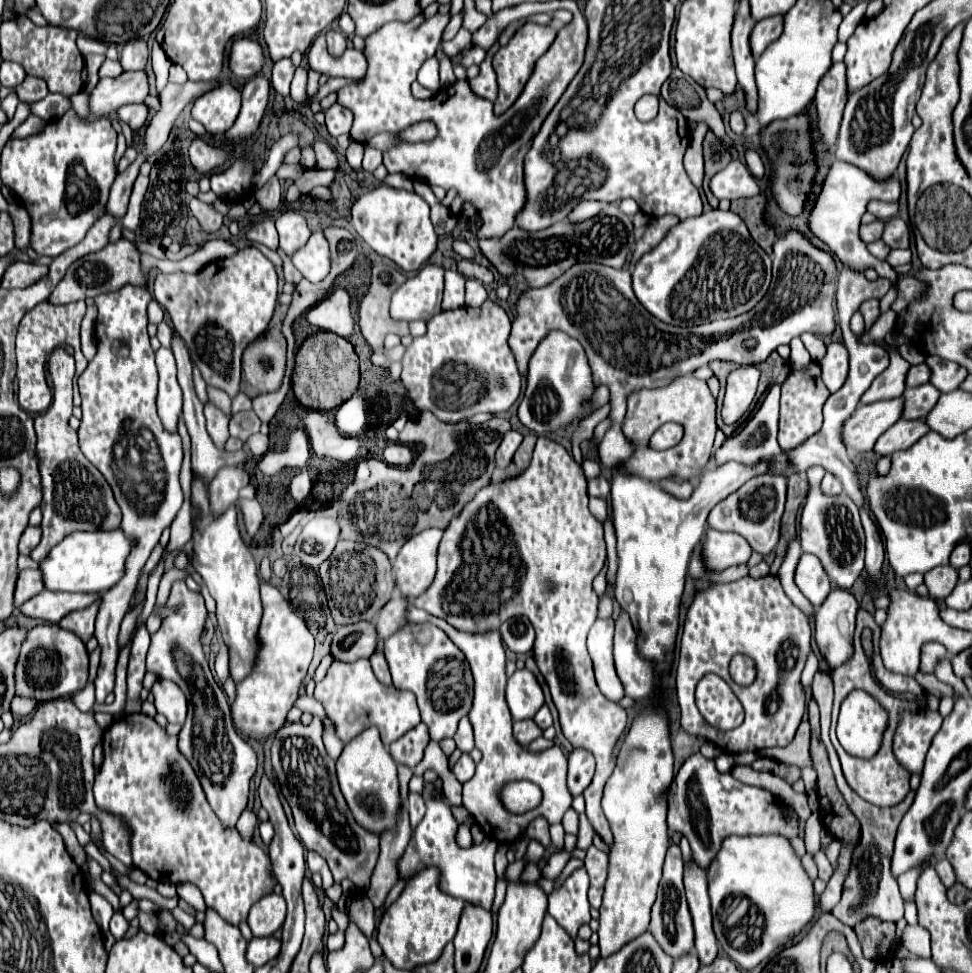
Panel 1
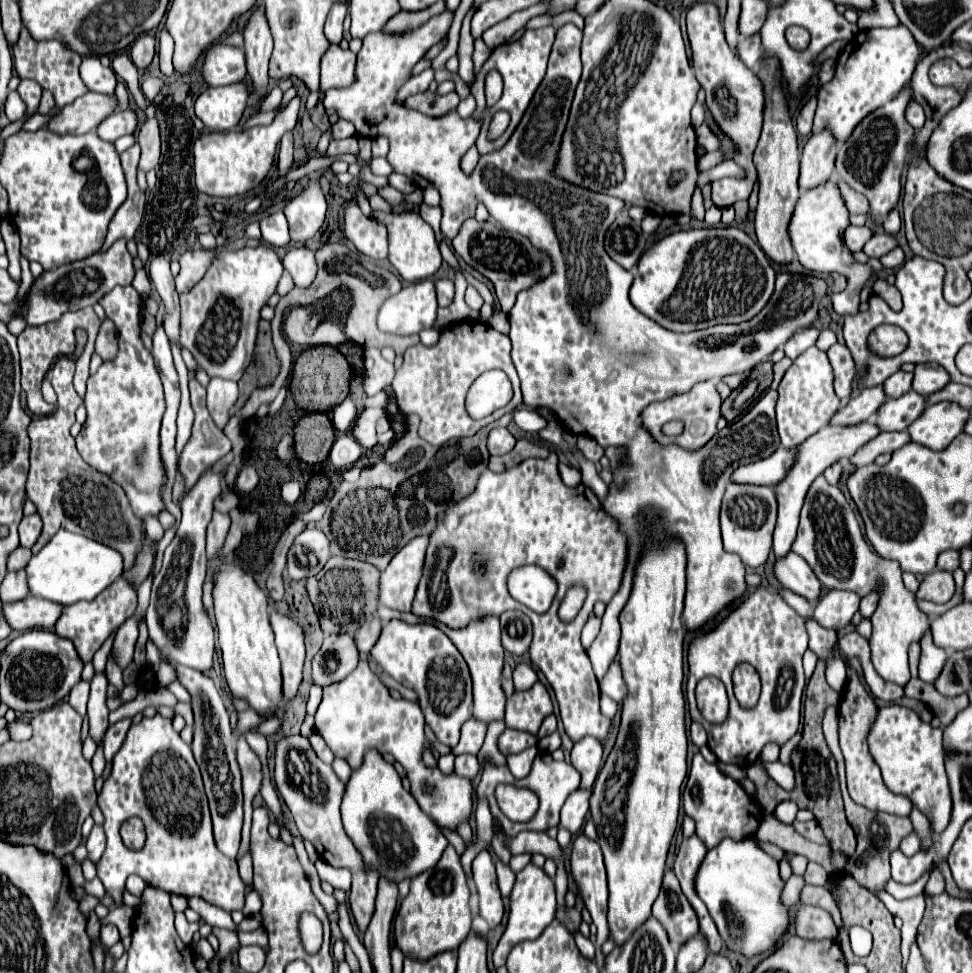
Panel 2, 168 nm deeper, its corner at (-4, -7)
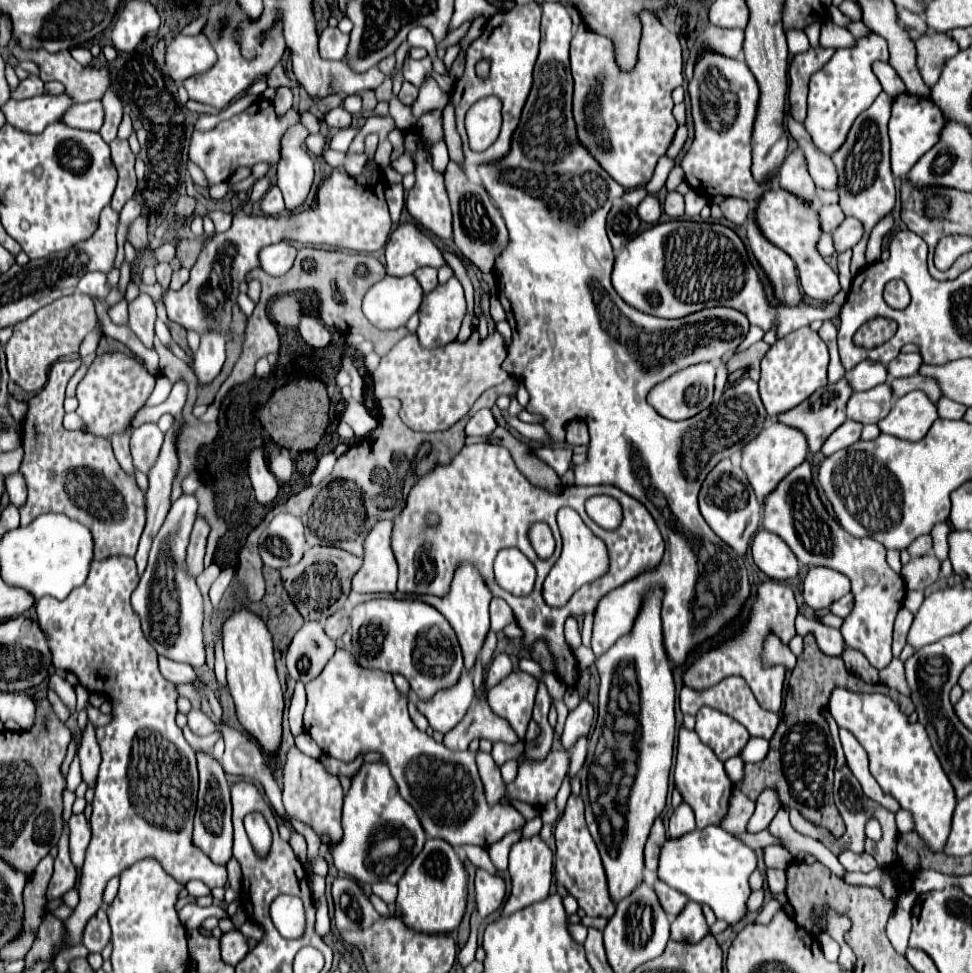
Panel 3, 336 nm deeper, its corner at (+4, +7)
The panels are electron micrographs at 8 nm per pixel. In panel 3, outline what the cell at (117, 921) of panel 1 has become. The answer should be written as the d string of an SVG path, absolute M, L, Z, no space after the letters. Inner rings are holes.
M101 908L85 926L83 932L83 944L87 946L89 952L101 952L111 938L111 930L109 930L109 920L105 918L105 910Z

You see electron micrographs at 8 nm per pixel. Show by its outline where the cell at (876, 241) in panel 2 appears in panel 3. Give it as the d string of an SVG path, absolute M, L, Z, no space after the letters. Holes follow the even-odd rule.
M845 218L833 232L833 244L835 244L835 252L841 254L849 248L853 248L859 240L861 240L861 224L853 218Z

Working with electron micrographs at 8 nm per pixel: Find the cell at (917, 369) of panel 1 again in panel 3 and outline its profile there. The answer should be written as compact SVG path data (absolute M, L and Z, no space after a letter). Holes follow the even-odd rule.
M865 360L865 362L859 362L857 366L853 366L851 370L847 370L845 380L849 382L853 392L863 392L863 390L869 390L877 384L883 384L887 380L887 374L885 374L883 364Z

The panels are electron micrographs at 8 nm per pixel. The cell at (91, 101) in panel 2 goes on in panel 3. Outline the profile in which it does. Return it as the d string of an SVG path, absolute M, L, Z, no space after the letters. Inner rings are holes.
M41 94L25 100L13 100L9 98L1 112L5 114L5 122L17 130L39 134L47 124L57 122L61 114L71 106L71 98L67 94L51 96Z

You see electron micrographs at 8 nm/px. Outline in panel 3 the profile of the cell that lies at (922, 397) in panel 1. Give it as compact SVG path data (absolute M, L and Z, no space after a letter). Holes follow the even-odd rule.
M881 384L875 386L867 392L853 392L845 414L849 420L861 422L861 424L877 424L881 418L885 418L885 414L889 414L891 406L893 406L893 394L889 394L889 384Z

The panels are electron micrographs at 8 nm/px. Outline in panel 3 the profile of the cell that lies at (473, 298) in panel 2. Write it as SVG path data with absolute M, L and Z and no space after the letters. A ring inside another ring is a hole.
M449 278L435 290L423 294L419 306L419 344L423 348L439 348L455 340L466 314L463 286L457 278Z

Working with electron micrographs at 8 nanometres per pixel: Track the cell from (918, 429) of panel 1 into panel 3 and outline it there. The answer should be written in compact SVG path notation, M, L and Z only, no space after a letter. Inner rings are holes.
M845 420L833 434L829 434L829 438L823 442L821 446L821 454L829 456L837 450L843 450L845 446L851 446L853 442L857 442L861 438L861 424L859 422L849 422Z

